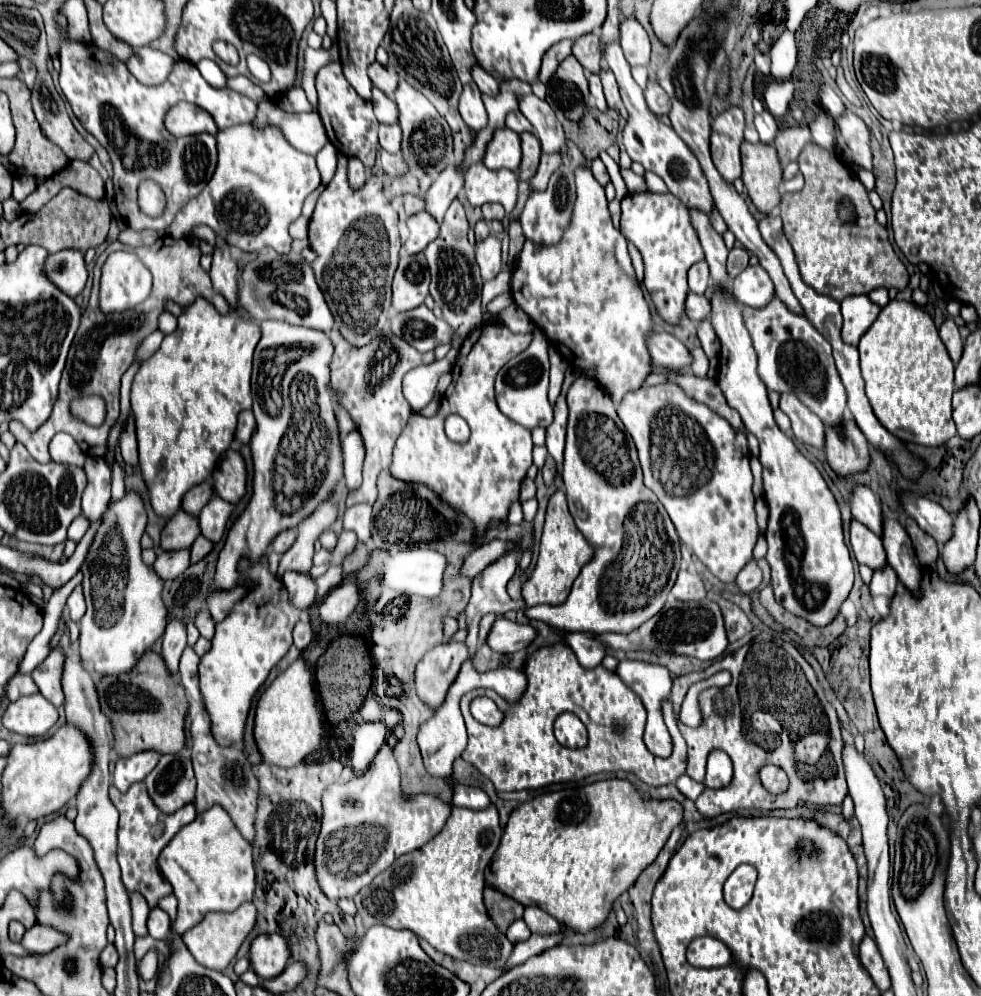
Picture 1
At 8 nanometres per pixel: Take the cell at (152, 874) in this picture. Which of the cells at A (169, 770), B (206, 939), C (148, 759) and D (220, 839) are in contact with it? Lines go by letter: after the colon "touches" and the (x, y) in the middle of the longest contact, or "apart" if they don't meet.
A: touches (157, 806)
B: apart
C: touches (127, 789)
D: touches (163, 849)

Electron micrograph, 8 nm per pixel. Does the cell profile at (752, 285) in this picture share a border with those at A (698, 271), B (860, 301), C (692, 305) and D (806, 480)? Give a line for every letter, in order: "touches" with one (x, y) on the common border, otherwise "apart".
A: apart
B: apart
C: apart
D: touches (735, 297)

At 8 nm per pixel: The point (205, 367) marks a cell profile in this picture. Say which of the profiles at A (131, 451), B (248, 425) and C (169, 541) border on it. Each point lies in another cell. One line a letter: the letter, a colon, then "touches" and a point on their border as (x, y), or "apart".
A: touches (136, 436)
B: touches (236, 421)
C: touches (173, 514)

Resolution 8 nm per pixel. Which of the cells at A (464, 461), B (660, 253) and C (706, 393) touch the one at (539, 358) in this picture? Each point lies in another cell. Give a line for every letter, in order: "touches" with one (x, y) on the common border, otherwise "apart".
A: touches (495, 388)
B: apart
C: apart

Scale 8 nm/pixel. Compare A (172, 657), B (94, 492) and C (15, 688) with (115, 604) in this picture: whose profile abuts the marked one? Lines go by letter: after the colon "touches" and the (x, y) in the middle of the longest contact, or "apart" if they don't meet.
A: touches (164, 630)
B: touches (104, 510)
C: apart

